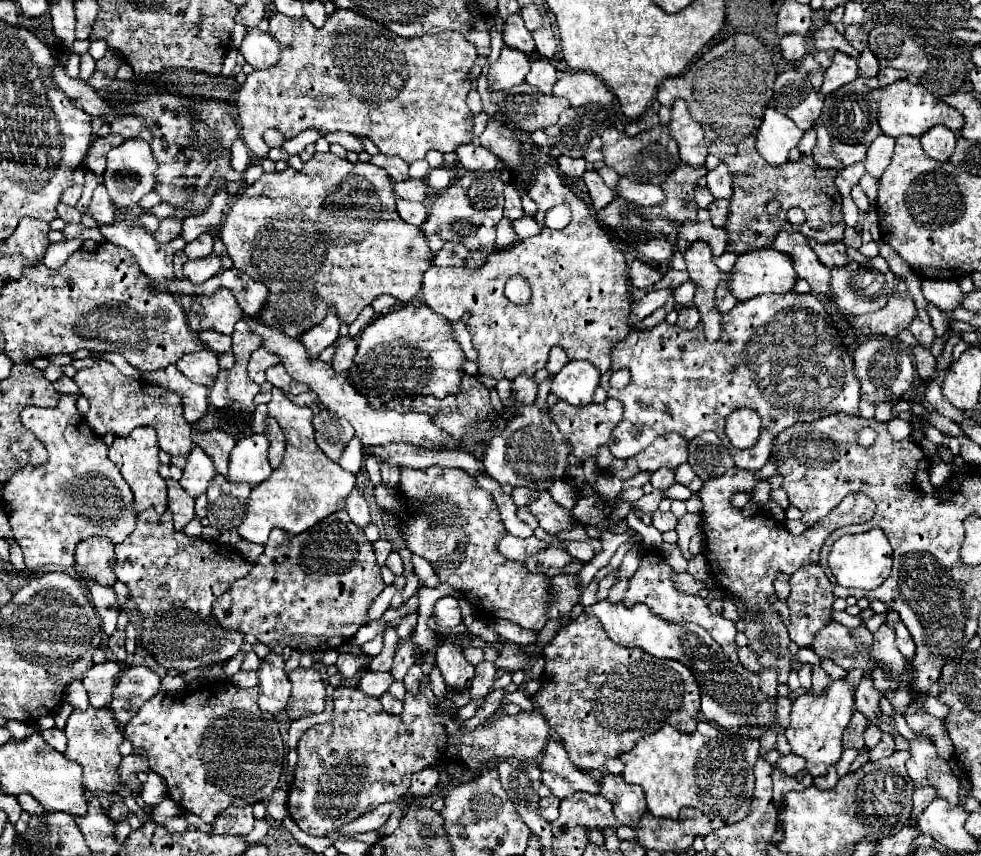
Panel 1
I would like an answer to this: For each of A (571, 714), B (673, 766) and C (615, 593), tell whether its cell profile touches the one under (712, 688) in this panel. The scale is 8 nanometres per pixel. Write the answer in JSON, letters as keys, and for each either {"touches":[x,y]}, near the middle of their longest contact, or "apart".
{"A":{"touches":[650,655]},"B":{"touches":[715,724]},"C":{"touches":[612,602]}}

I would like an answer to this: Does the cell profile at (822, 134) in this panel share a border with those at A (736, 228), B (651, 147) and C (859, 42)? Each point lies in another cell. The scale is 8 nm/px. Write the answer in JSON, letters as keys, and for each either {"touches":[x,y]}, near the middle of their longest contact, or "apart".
{"A":{"touches":[822,167]},"B":"apart","C":"apart"}

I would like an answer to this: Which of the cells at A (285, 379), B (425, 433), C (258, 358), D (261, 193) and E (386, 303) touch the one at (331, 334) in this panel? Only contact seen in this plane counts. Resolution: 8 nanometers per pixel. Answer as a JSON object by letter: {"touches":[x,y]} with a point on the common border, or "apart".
{"A":"apart","B":{"touches":[306,351]},"C":"apart","D":{"touches":[323,319]},"E":"apart"}

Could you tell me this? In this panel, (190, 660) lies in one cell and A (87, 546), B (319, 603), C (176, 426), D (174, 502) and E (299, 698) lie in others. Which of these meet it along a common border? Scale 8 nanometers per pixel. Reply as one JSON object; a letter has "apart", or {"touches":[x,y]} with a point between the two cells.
{"A":{"touches":[115,575]},"B":{"touches":[221,595]},"C":"apart","D":{"touches":[172,522]},"E":"apart"}

